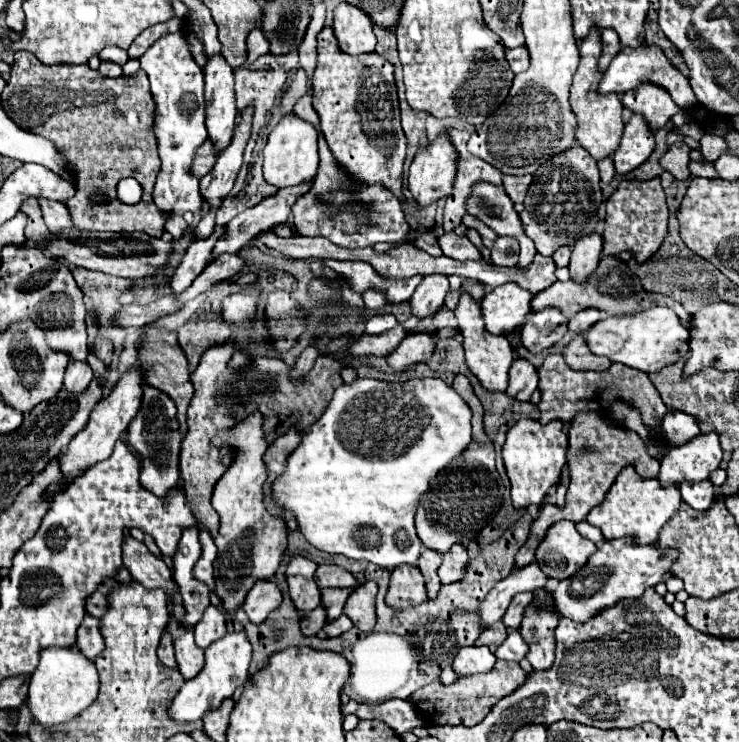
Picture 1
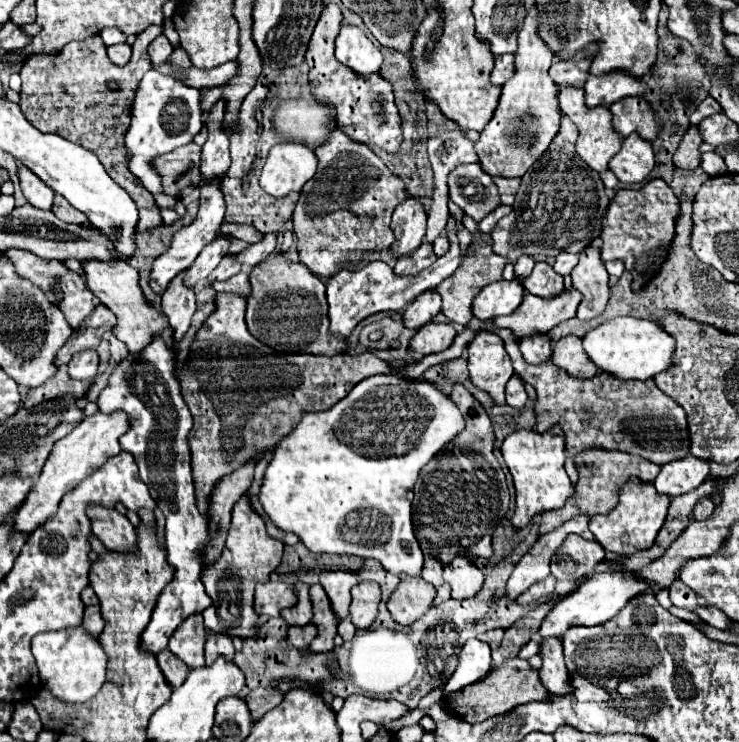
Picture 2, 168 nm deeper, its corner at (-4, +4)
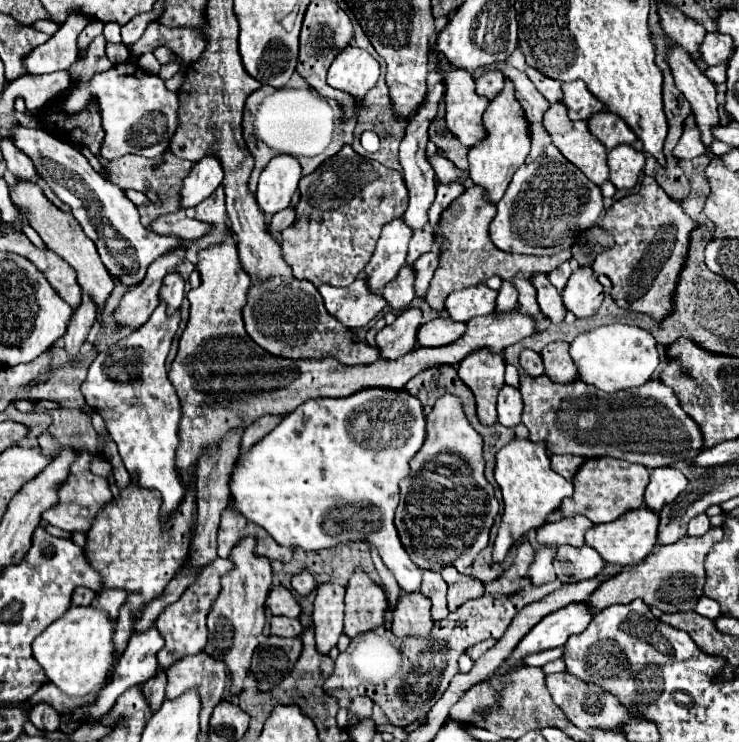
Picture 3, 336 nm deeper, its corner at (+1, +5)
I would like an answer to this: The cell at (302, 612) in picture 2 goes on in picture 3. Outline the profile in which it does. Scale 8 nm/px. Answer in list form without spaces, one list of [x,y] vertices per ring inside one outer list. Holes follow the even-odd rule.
[[[272,617],[270,627],[272,627],[272,635],[280,635],[280,637],[298,637],[302,633],[302,625],[298,619]]]

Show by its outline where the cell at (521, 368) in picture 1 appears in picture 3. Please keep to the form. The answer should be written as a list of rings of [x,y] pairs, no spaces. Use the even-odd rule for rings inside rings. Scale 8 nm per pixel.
[[[504,385],[504,389],[498,395],[498,421],[502,425],[516,427],[520,423],[520,415],[522,415],[520,391],[510,385]]]

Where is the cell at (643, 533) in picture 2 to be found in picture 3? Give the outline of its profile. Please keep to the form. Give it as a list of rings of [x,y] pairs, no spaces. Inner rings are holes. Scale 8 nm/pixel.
[[[640,507],[640,509],[630,509],[624,515],[620,515],[616,521],[610,523],[598,523],[586,531],[586,545],[594,547],[600,557],[608,563],[620,563],[620,565],[636,565],[640,563],[646,555],[652,553],[656,545],[656,533],[658,533],[658,513]]]

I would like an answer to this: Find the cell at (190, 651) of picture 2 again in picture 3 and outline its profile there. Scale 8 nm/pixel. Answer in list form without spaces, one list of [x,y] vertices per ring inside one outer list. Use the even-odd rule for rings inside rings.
[[[220,557],[214,559],[210,565],[206,565],[206,569],[202,569],[202,573],[198,575],[198,581],[194,581],[188,587],[188,591],[184,591],[184,595],[174,605],[168,605],[164,609],[164,613],[156,619],[156,627],[166,641],[166,645],[158,651],[158,663],[162,667],[168,669],[188,655],[202,653],[202,649],[206,645],[206,637],[208,637],[206,615],[210,611],[210,605],[214,603],[214,597],[220,593],[220,577],[230,569],[232,569],[232,565],[228,559],[220,559]]]

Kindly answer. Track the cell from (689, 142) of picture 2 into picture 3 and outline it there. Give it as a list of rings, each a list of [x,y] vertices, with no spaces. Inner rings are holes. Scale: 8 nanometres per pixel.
[[[686,117],[684,121],[684,133],[678,141],[678,145],[674,147],[674,157],[680,161],[680,159],[696,159],[700,155],[706,153],[706,145],[702,141],[702,135],[700,135],[700,129],[694,121],[694,117]]]

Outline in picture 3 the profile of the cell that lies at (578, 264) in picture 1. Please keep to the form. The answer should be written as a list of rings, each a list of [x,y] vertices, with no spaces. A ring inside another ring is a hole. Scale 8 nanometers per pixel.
[[[578,267],[564,291],[562,291],[562,299],[564,299],[564,305],[566,309],[570,309],[578,319],[586,319],[586,317],[592,317],[602,299],[604,299],[604,291],[602,291],[602,285],[598,283],[592,267]]]

